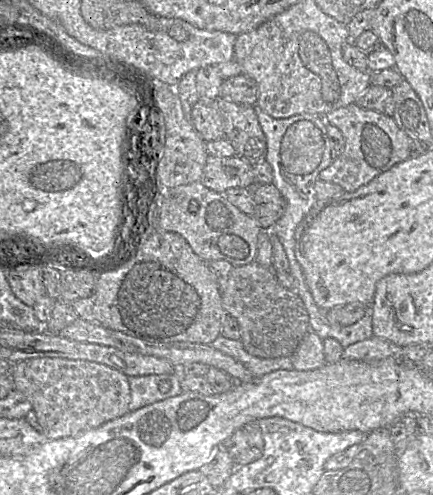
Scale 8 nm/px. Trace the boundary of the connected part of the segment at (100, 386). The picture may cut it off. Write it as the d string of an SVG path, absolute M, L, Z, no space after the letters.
M32 358L12 364L15 389L32 404L46 440L95 429L129 412L128 376L106 365L65 358Z

